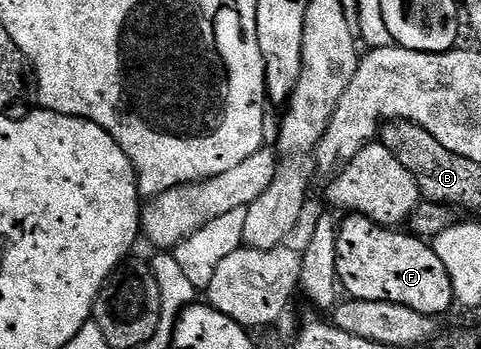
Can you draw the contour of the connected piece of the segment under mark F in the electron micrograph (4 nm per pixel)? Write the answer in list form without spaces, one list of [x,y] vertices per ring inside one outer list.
[[[348,215],[345,216],[345,221],[341,220],[339,222],[338,228],[336,230],[336,280],[344,289],[348,292],[347,296],[349,298],[355,299],[357,301],[377,301],[378,303],[398,303],[402,307],[410,307],[414,311],[418,311],[424,317],[434,317],[439,318],[440,313],[444,313],[448,308],[453,308],[454,298],[452,296],[452,284],[450,283],[450,275],[446,275],[446,267],[442,267],[442,259],[440,258],[439,252],[435,248],[432,249],[427,240],[421,239],[411,232],[401,231],[396,227],[389,227],[386,225],[379,225],[377,221],[373,221],[371,217],[362,217],[359,215]]]

